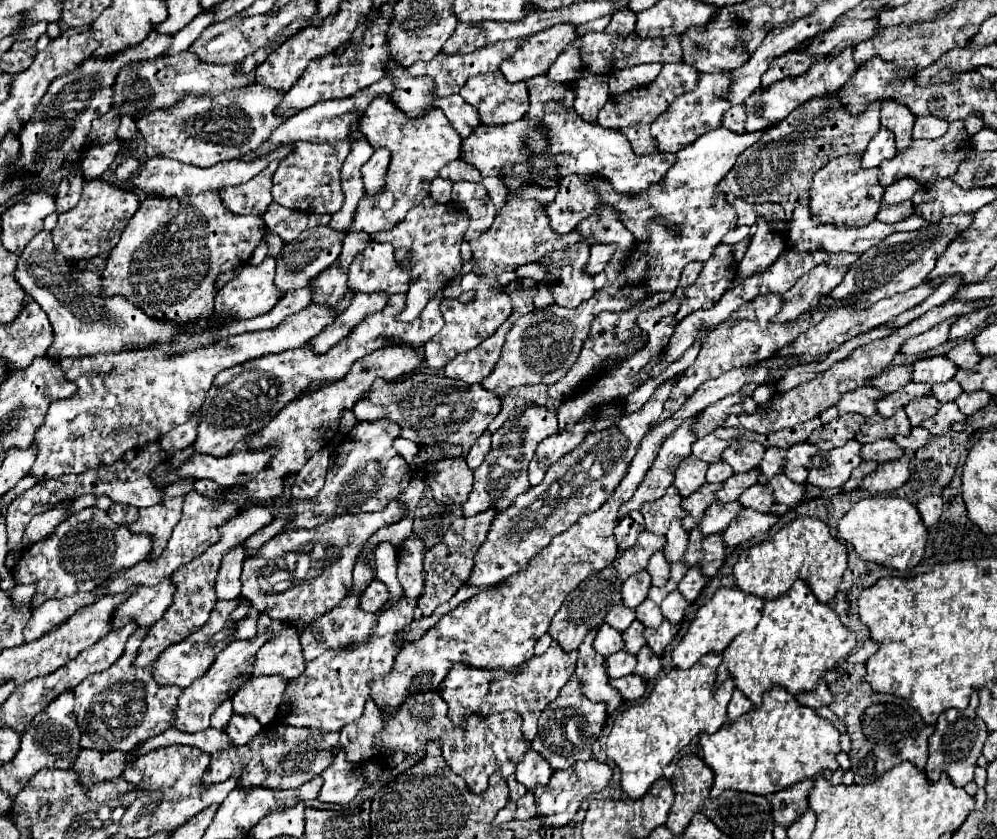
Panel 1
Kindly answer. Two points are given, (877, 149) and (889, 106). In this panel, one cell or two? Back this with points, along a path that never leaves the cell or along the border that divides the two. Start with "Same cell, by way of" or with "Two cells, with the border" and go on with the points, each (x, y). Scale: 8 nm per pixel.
Two cells, with the border (881, 126), (886, 127), (886, 129), (888, 129), (889, 132), (893, 133), (897, 153)

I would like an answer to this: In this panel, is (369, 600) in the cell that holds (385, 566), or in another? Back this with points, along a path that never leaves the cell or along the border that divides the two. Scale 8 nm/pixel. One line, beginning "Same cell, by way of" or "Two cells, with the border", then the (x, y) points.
Two cells, with the border (375, 578), (378, 578), (380, 581), (383, 581), (386, 584), (386, 587), (389, 587), (389, 601)

